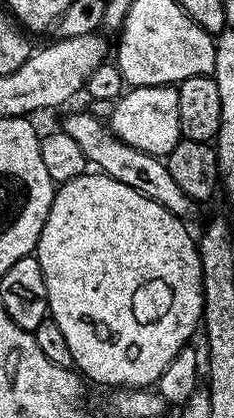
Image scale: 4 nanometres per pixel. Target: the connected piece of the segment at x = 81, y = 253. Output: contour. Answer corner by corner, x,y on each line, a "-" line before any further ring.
97,170
87,171
85,176
77,176
68,182
57,185
54,201
48,210
48,218
44,222
44,230
38,239
36,257
40,269
43,270
44,285
47,286
47,306
49,319
60,326
64,338
68,341
68,350
72,350
74,368
87,381
95,380
98,384
110,384
115,388
150,388
157,385
160,374
180,354
182,348
191,343
194,331
199,331
202,322
202,271
198,257
198,245
195,237
185,228
183,221
174,216
160,202
152,202
152,198
144,198
132,186
124,186
124,182
116,182
116,178
105,175

